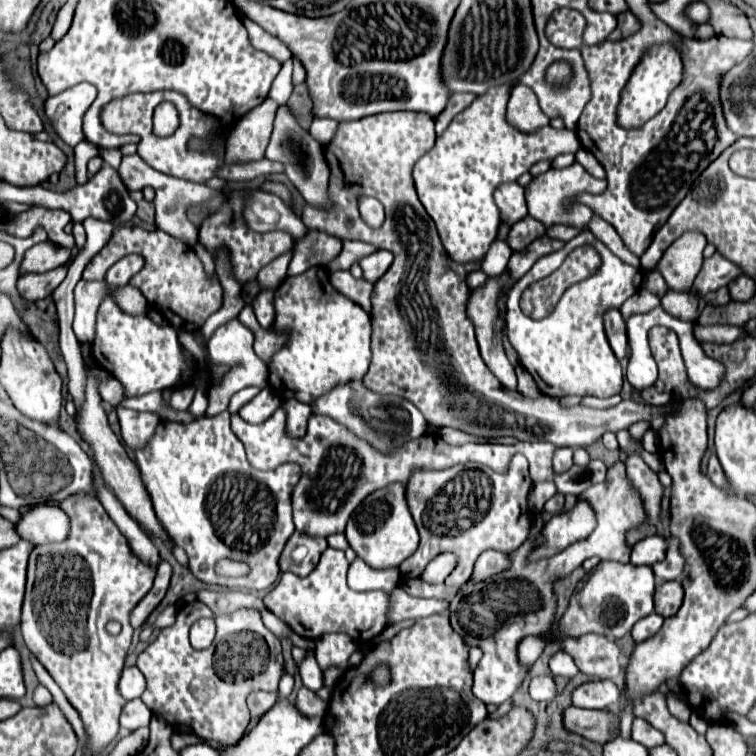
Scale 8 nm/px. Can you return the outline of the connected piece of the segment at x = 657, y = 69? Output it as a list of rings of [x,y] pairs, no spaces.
[[[657,44],[648,48],[637,65],[637,70],[633,70],[633,76],[629,76],[629,84],[625,84],[621,92],[621,104],[617,106],[617,122],[623,128],[637,128],[645,124],[645,120],[655,116],[665,106],[673,88],[681,82],[681,70],[681,58],[671,44]]]

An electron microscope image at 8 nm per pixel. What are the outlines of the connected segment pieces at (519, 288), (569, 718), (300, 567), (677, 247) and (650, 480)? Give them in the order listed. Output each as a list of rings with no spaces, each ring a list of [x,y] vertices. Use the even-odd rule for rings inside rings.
[[[591,230],[579,232],[561,250],[539,258],[533,264],[533,268],[509,288],[507,302],[505,302],[507,338],[515,348],[515,352],[519,354],[519,362],[523,364],[525,370],[531,372],[533,380],[537,382],[543,394],[553,398],[563,398],[563,396],[607,398],[607,396],[619,394],[619,388],[622,388],[624,381],[624,372],[607,342],[603,322],[601,322],[601,312],[605,308],[619,308],[637,290],[639,290],[639,270],[629,264],[623,264],[617,256],[613,256],[609,248],[605,248],[605,244],[601,244],[601,240],[593,236]],[[585,242],[593,244],[595,250],[601,254],[603,266],[599,268],[599,272],[587,280],[581,280],[569,286],[563,292],[555,310],[543,320],[531,320],[529,316],[525,316],[519,308],[519,298],[523,290],[529,284],[539,282],[541,278],[553,274],[563,264],[567,254],[577,246],[583,246]]]
[[[569,706],[563,710],[563,726],[565,730],[579,734],[591,742],[605,744],[611,730],[619,728],[619,720],[607,710],[583,710]]]
[[[293,532],[287,540],[281,556],[279,556],[279,570],[293,572],[297,576],[307,576],[319,562],[319,556],[327,548],[327,540],[319,536],[305,536],[301,532]]]
[[[687,232],[664,252],[655,270],[661,273],[671,289],[679,292],[691,290],[691,284],[703,264],[705,244],[707,240],[703,234]]]
[[[639,456],[627,458],[627,476],[629,476],[631,484],[639,490],[645,512],[647,512],[647,522],[639,530],[631,530],[627,536],[629,546],[633,546],[637,540],[655,532],[655,526],[659,522],[659,504],[661,504],[661,496],[663,496],[663,486],[659,482],[657,474]]]

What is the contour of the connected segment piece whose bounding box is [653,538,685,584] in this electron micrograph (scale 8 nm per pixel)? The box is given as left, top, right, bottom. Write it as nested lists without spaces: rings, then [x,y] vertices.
[[[671,538],[665,560],[663,562],[657,562],[653,566],[657,584],[669,582],[669,580],[679,580],[681,574],[683,574],[683,566],[685,566],[685,562],[683,562],[683,558],[679,554],[679,542],[677,542],[677,538]]]

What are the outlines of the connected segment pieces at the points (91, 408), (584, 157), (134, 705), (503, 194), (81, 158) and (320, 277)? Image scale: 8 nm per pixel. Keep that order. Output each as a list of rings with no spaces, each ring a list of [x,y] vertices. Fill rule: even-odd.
[[[87,374],[87,388],[85,388],[85,404],[83,404],[83,410],[79,412],[79,432],[83,436],[83,440],[91,446],[93,450],[93,456],[97,460],[97,466],[101,468],[101,474],[103,474],[103,480],[105,484],[115,492],[115,496],[119,498],[119,502],[123,504],[123,508],[127,510],[127,514],[141,524],[141,528],[153,536],[153,538],[159,538],[163,540],[165,544],[171,546],[171,540],[169,540],[169,534],[165,532],[165,528],[161,526],[161,520],[157,520],[157,514],[153,510],[153,502],[151,502],[151,496],[141,480],[141,474],[139,474],[139,468],[135,466],[135,462],[129,458],[127,454],[127,448],[119,442],[119,438],[113,434],[113,430],[109,428],[107,424],[107,416],[101,408],[101,396],[97,392],[97,380]]]
[[[581,148],[581,150],[575,154],[575,160],[577,160],[583,168],[587,168],[595,178],[605,178],[605,170],[603,170],[603,166],[595,160],[595,156],[593,156],[589,150]]]
[[[127,700],[123,714],[121,714],[121,726],[127,728],[129,732],[141,728],[141,726],[149,726],[151,720],[151,710],[143,704],[143,700]]]
[[[507,182],[507,184],[499,184],[497,190],[493,192],[495,204],[501,212],[501,220],[509,226],[513,226],[517,220],[527,216],[527,204],[525,204],[525,196],[523,196],[523,186],[519,186],[517,182]]]
[[[87,140],[75,146],[75,182],[77,185],[85,184],[87,180],[87,162],[99,154],[97,146],[91,146]]]
[[[313,266],[303,274],[287,276],[275,290],[275,332],[287,332],[287,342],[277,350],[269,364],[269,384],[283,398],[295,398],[303,404],[311,404],[317,396],[329,394],[337,384],[349,380],[361,380],[371,362],[371,318],[359,304],[343,296],[329,282],[329,272],[325,266]],[[317,346],[323,346],[323,356],[317,356]]]

